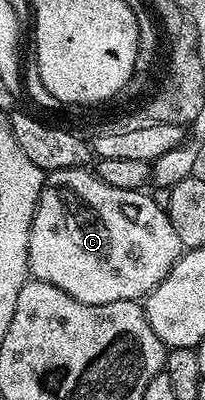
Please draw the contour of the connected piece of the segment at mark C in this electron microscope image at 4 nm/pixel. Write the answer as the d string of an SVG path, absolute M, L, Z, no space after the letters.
M89 168L51 169L45 174L28 235L29 276L68 291L80 303L116 303L145 298L164 280L184 250L166 211L156 207L149 192L112 187Z

